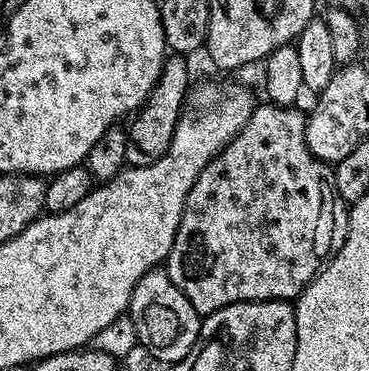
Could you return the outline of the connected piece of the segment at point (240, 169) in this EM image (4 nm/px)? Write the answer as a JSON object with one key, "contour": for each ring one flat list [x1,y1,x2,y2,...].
{"contour":[[255,105,248,124,244,124,240,133,208,163,204,172,200,172,196,184,192,184,192,192,188,192,180,216,180,228,176,228,176,240,164,263,166,275,172,280,172,284,176,284,176,288,180,288,180,292,184,292,184,296,188,296,192,308,196,308,196,312,200,316,211,314,237,302,276,302,297,299,303,288,319,274,322,267,333,258,336,252,340,252,346,239,350,223,348,204,336,192,334,166,329,162,320,161,308,148,306,143,307,115,301,114,294,106,265,105]]}

